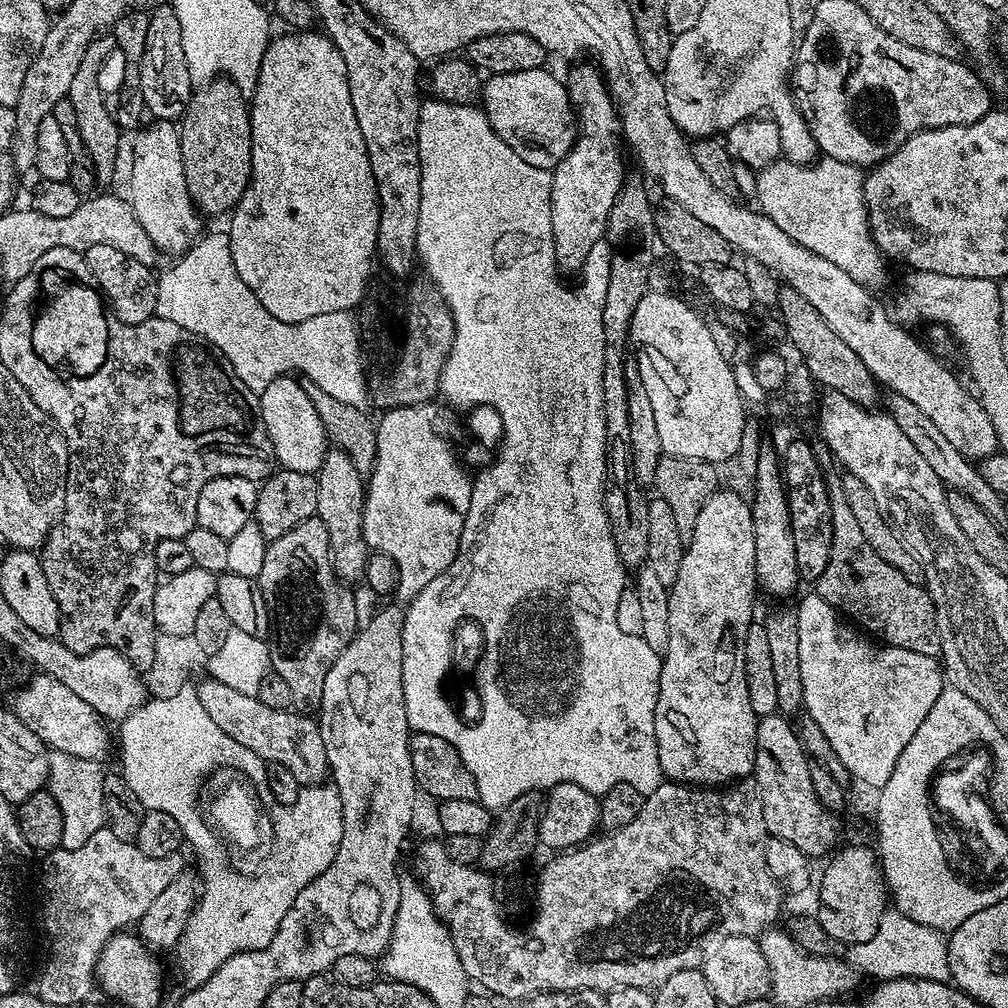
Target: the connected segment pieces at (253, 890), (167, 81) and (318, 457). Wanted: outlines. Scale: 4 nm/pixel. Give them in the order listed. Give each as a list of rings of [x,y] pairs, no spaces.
[[[192,690],[180,692],[174,698],[149,698],[138,710],[134,710],[127,718],[119,721],[118,728],[120,728],[120,767],[118,768],[122,773],[124,783],[128,785],[131,799],[141,809],[149,812],[161,812],[169,816],[180,827],[186,844],[189,844],[196,851],[196,858],[200,862],[198,876],[202,881],[202,887],[199,889],[199,897],[189,920],[185,924],[184,932],[174,947],[176,968],[178,971],[184,972],[183,987],[185,989],[197,988],[202,986],[202,982],[206,982],[206,978],[210,978],[210,974],[214,974],[214,970],[218,970],[218,966],[222,966],[222,962],[226,962],[231,956],[237,956],[240,952],[255,952],[257,948],[270,946],[274,934],[278,934],[278,926],[282,922],[286,910],[290,910],[290,906],[294,906],[294,898],[298,898],[298,894],[302,894],[302,890],[306,890],[306,886],[310,886],[310,882],[314,882],[314,878],[318,878],[318,874],[322,874],[322,870],[326,870],[326,866],[330,866],[329,860],[284,860],[284,856],[288,856],[288,852],[333,852],[335,855],[338,854],[338,842],[342,842],[342,802],[340,795],[335,786],[328,782],[319,786],[301,787],[298,802],[292,804],[296,808],[296,812],[292,811],[292,816],[296,816],[296,820],[292,820],[292,828],[282,830],[284,836],[280,836],[280,844],[276,844],[276,852],[272,852],[272,860],[268,860],[268,864],[264,864],[264,872],[268,872],[268,880],[264,880],[264,876],[260,876],[260,880],[244,880],[244,876],[228,876],[228,868],[224,868],[224,856],[220,856],[220,852],[216,852],[217,838],[215,838],[214,830],[202,815],[202,790],[211,784],[216,784],[216,768],[244,768],[244,772],[248,772],[248,776],[252,776],[252,780],[256,780],[256,784],[264,784],[264,781],[266,781],[265,761],[261,760],[258,754],[254,754],[254,750],[246,750],[246,746],[234,742],[234,738],[230,738],[230,734],[222,734],[222,730],[218,730],[218,726],[214,726],[214,722],[210,722],[210,714],[206,714],[206,710],[202,710],[200,699]]]
[[[161,2],[148,12],[146,46],[138,71],[138,91],[144,100],[145,109],[149,113],[153,112],[152,116],[157,120],[179,121],[192,101],[194,81],[182,50],[182,22],[178,22],[178,14],[172,9],[171,3]]]
[[[285,374],[274,378],[274,382],[270,382],[270,386],[258,395],[262,422],[266,426],[266,434],[270,434],[275,463],[283,470],[319,472],[330,441],[322,426],[322,418],[318,418],[318,410],[314,410],[314,402],[310,402],[303,383],[295,375]]]

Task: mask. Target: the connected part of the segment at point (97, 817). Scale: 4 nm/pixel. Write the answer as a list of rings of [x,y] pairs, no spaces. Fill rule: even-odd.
[[[52,752],[48,757],[48,782],[46,790],[62,810],[61,848],[77,848],[93,834],[105,827],[103,784],[105,769],[99,760],[78,758],[74,754]]]

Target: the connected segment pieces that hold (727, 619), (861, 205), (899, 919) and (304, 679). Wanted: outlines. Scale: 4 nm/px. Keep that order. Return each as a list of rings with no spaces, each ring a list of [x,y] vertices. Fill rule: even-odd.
[[[718,490],[708,499],[706,506],[698,514],[698,522],[694,522],[694,534],[687,541],[684,557],[678,571],[678,578],[670,588],[668,605],[670,606],[670,646],[662,654],[660,662],[660,689],[654,714],[654,734],[658,742],[658,762],[669,781],[689,786],[728,786],[733,782],[743,781],[753,775],[752,767],[756,757],[756,722],[757,716],[750,706],[750,690],[746,690],[746,674],[744,673],[744,647],[746,634],[754,623],[752,603],[758,595],[758,583],[755,574],[754,558],[754,522],[751,516],[752,506],[747,499],[736,492]]]
[[[830,156],[815,162],[777,158],[755,173],[757,192],[754,200],[759,211],[770,217],[778,230],[790,234],[794,242],[826,258],[826,262],[842,266],[854,282],[876,290],[887,278],[888,268],[884,265],[886,257],[874,242],[868,224],[864,177],[865,173],[855,164],[840,162]]]
[[[887,910],[882,914],[881,921],[874,933],[874,938],[861,944],[853,944],[847,949],[846,959],[854,965],[856,971],[867,976],[877,976],[877,981],[885,980],[929,980],[930,982],[949,983],[950,958],[948,957],[948,936],[934,930],[930,926],[922,926],[922,922],[914,922],[914,918],[906,918],[906,914],[895,910]]]
[[[313,518],[294,526],[294,530],[286,530],[282,538],[267,545],[258,583],[268,611],[266,643],[271,671],[287,683],[291,707],[301,714],[311,713],[320,707],[326,674],[330,674],[330,666],[334,666],[338,654],[342,654],[342,650],[346,650],[351,642],[354,635],[352,623],[356,620],[356,600],[348,589],[351,587],[332,569],[332,559],[328,557],[328,539],[319,520]]]

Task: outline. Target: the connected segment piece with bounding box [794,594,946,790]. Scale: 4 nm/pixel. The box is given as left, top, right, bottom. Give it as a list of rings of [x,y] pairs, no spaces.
[[[809,594],[802,597],[794,611],[798,622],[798,658],[802,661],[803,711],[818,722],[849,777],[869,784],[872,790],[879,790],[886,786],[898,757],[902,750],[906,750],[906,742],[914,738],[918,726],[922,726],[926,714],[930,714],[934,701],[946,686],[941,661],[934,656],[914,654],[914,650],[889,648],[873,642],[821,596]]]

